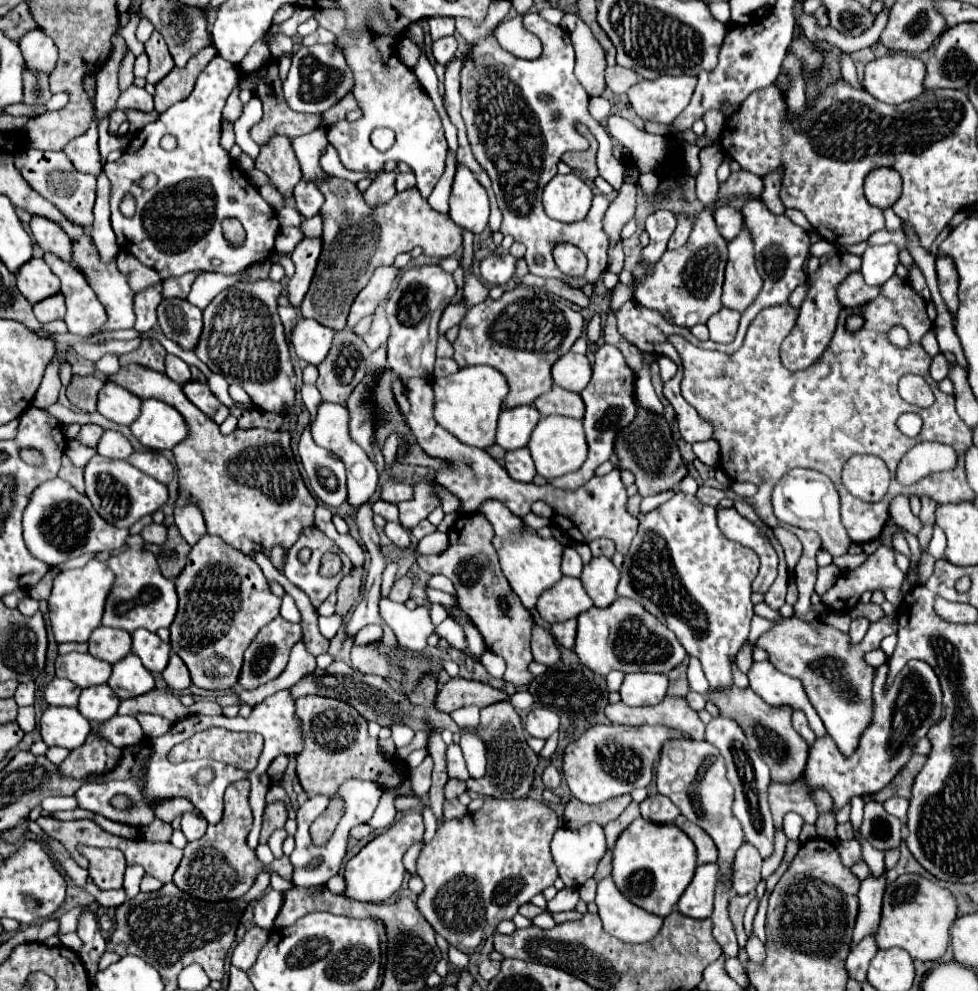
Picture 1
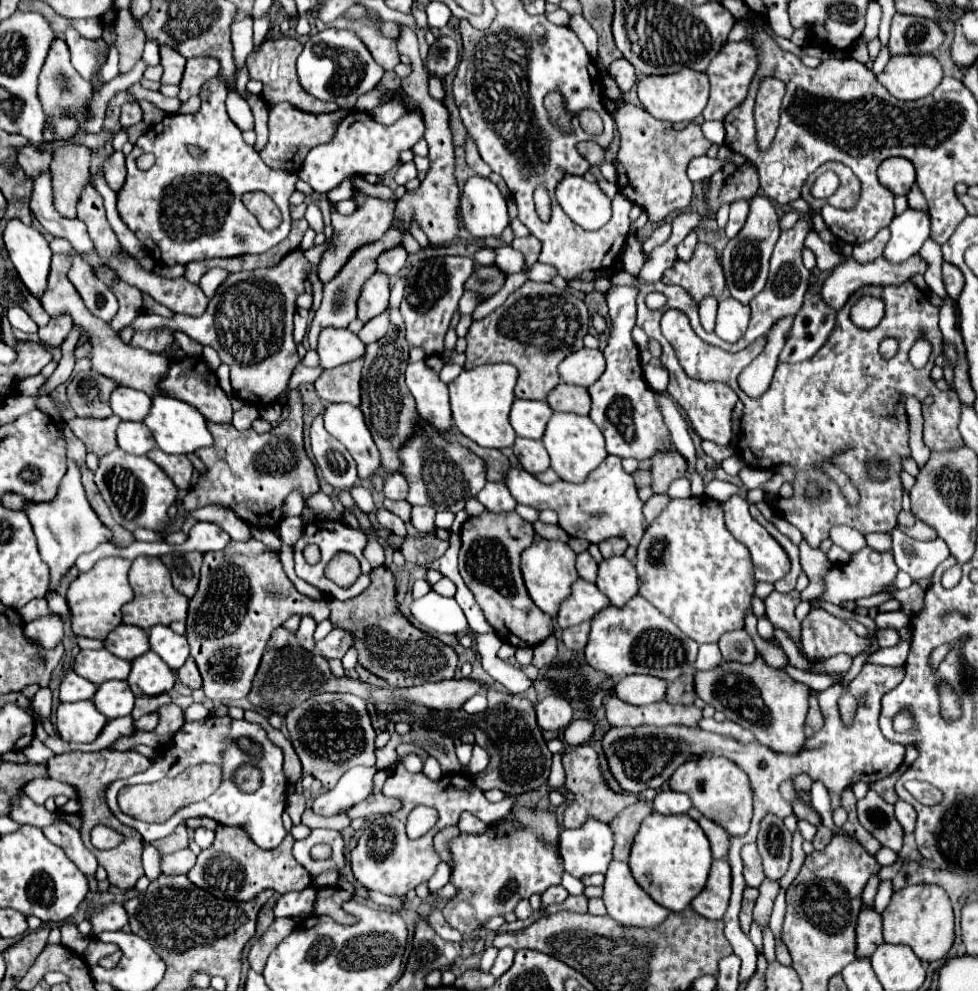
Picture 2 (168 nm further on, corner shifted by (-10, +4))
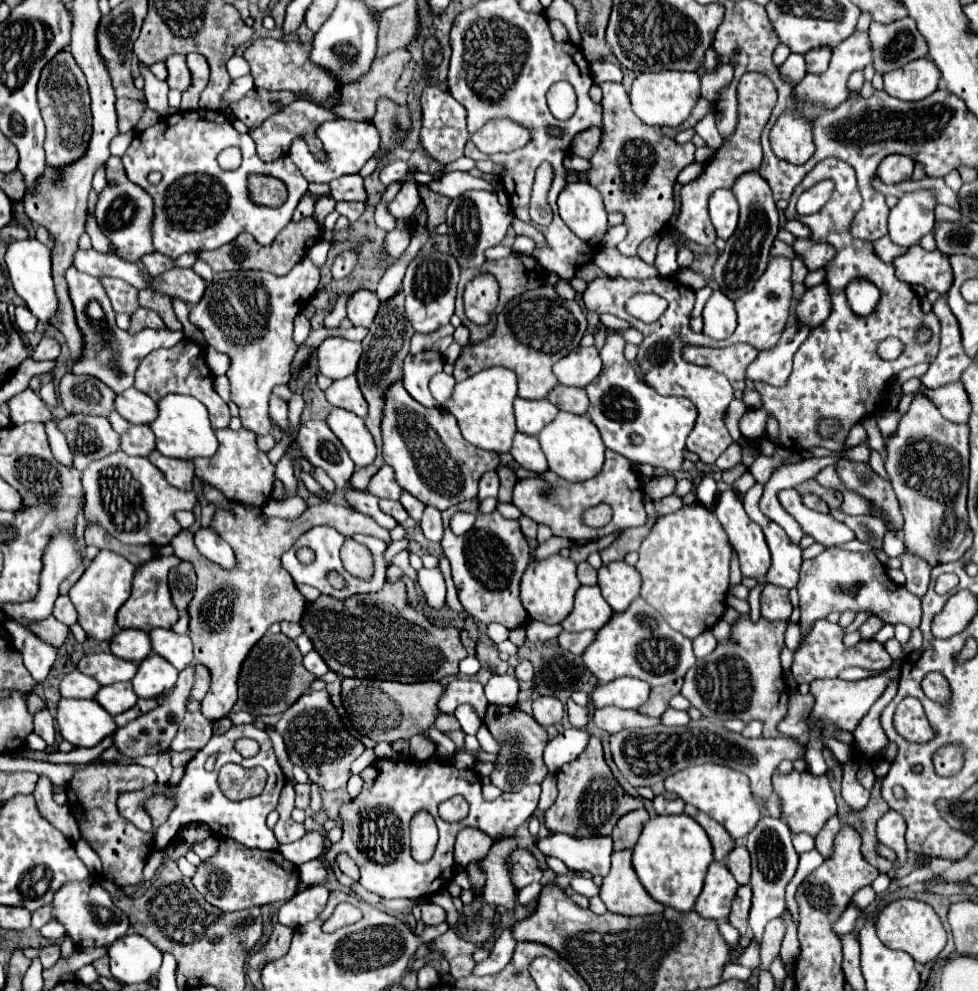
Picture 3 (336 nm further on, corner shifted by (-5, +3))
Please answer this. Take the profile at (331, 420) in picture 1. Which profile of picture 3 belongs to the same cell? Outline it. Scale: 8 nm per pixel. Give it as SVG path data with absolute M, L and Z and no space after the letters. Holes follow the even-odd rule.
M332 409L328 415L328 427L346 447L350 459L356 467L366 467L376 459L376 447L370 431L364 425L364 419L346 411L346 409Z

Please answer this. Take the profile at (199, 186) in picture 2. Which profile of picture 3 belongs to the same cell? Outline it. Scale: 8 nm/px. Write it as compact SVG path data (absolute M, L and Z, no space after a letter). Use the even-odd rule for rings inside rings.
M178 111L160 119L158 125L138 133L132 145L126 149L124 169L130 181L146 189L154 197L154 247L168 257L180 257L190 251L218 249L242 231L252 233L258 243L270 245L274 237L292 221L292 213L298 201L308 191L308 181L302 177L292 159L280 157L272 163L264 163L256 155L256 145L250 135L238 133L230 119L220 111ZM226 147L240 147L242 163L238 169L222 169L216 161L218 153ZM252 171L278 177L288 187L288 199L282 207L258 207L248 199L246 179ZM148 173L162 173L158 185L146 181Z

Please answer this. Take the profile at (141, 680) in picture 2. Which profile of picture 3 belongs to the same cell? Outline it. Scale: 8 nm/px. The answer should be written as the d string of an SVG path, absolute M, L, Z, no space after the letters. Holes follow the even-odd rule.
M152 653L140 665L138 673L132 679L134 691L142 699L158 699L162 693L166 695L176 683L178 671L166 663L164 657Z

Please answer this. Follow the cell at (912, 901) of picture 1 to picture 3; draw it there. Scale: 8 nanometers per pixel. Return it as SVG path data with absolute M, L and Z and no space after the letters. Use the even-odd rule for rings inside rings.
M898 899L892 901L882 909L876 921L876 933L878 939L888 947L888 949L902 949L906 951L914 961L918 963L928 963L932 961L946 945L946 931L934 913L934 909L922 901L916 899Z

